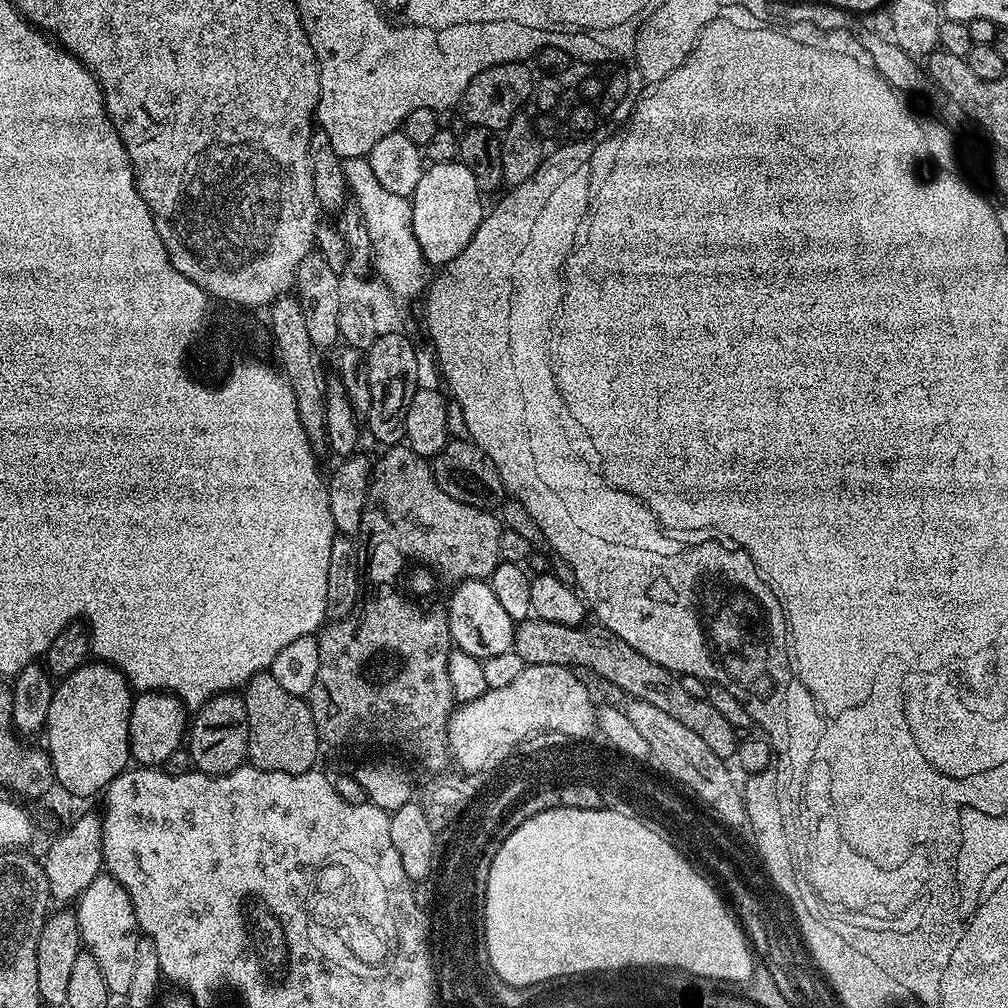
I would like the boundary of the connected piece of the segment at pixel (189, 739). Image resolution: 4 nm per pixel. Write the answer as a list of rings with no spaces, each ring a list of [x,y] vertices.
[[[235,691],[223,692],[207,700],[191,717],[186,733],[186,749],[192,756],[195,771],[208,776],[225,776],[245,767],[249,742],[250,726],[246,722],[244,698]]]

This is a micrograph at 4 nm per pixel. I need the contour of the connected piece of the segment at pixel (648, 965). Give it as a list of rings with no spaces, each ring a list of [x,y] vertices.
[[[556,808],[548,809],[540,812],[537,816],[532,816],[526,822],[522,822],[522,826],[518,826],[509,836],[502,842],[502,846],[494,854],[493,864],[490,866],[488,885],[485,888],[484,900],[484,938],[486,950],[489,954],[490,965],[497,972],[498,977],[504,983],[511,984],[515,988],[531,989],[532,984],[544,984],[547,980],[554,980],[558,976],[576,976],[587,973],[602,973],[608,969],[652,969],[652,968],[675,968],[678,972],[683,972],[689,976],[705,976],[708,980],[717,982],[728,981],[737,986],[743,985],[743,980],[748,980],[752,976],[752,960],[754,964],[754,952],[750,947],[750,941],[741,925],[738,923],[737,917],[730,911],[729,905],[720,901],[718,893],[712,889],[712,884],[707,880],[709,877],[705,875],[700,868],[692,864],[681,852],[676,849],[670,842],[663,840],[660,835],[648,825],[640,820],[630,818],[626,814],[611,812],[605,808],[600,809],[572,809],[572,808]]]

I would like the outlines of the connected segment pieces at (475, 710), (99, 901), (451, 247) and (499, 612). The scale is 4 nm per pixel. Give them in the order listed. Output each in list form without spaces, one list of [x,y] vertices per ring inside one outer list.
[[[529,664],[510,682],[510,686],[490,688],[478,698],[460,704],[448,717],[448,751],[454,764],[461,773],[485,772],[485,765],[492,765],[497,752],[503,751],[509,744],[516,743],[522,736],[540,729],[556,729],[569,733],[583,733],[591,737],[597,731],[597,705],[592,705],[592,696],[588,688],[579,680],[577,673],[570,668],[553,664]]]
[[[101,874],[90,882],[83,895],[75,901],[74,911],[78,918],[80,927],[80,943],[98,961],[98,966],[102,969],[102,974],[106,978],[106,986],[113,997],[127,997],[130,985],[134,979],[134,969],[138,942],[142,938],[138,918],[134,914],[134,902],[130,902],[130,894],[126,894],[124,887],[112,876]]]
[[[459,162],[428,164],[418,186],[414,186],[412,205],[412,229],[414,238],[428,259],[429,265],[447,266],[462,254],[466,242],[474,238],[474,230],[484,220],[486,204],[483,204],[480,187],[466,166]]]
[[[461,580],[455,585],[452,597],[447,597],[446,611],[448,629],[452,635],[452,644],[459,651],[477,656],[481,662],[494,658],[494,654],[506,654],[513,651],[512,633],[514,621],[506,609],[494,598],[494,590],[488,580]]]

